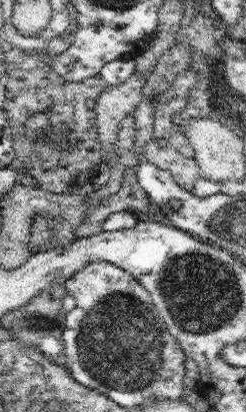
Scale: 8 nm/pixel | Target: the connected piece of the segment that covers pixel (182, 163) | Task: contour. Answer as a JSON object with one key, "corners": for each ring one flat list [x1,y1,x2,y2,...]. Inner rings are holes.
{"corners":[[154,137,144,146,144,159,154,163,162,170,167,170,174,180,186,190,193,192,199,175,196,159,187,158,168,144,167,141]]}

